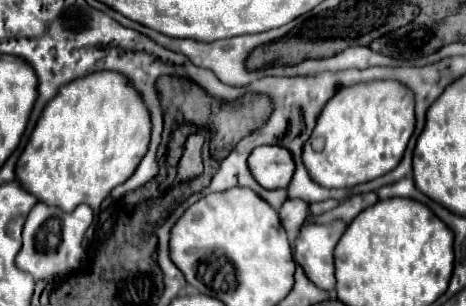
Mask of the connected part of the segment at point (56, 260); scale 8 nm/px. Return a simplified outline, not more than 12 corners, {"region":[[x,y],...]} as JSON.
{"region":[[38,202],[24,224],[18,268],[34,280],[80,268],[96,222]]}

